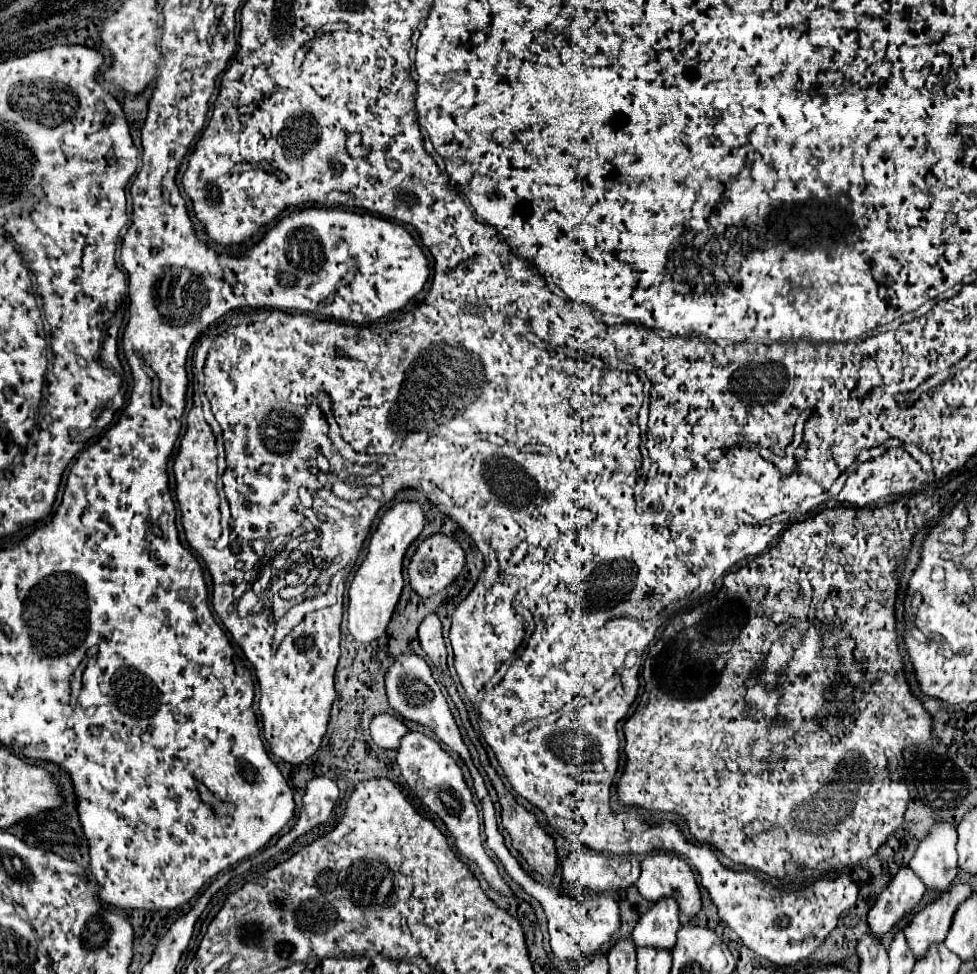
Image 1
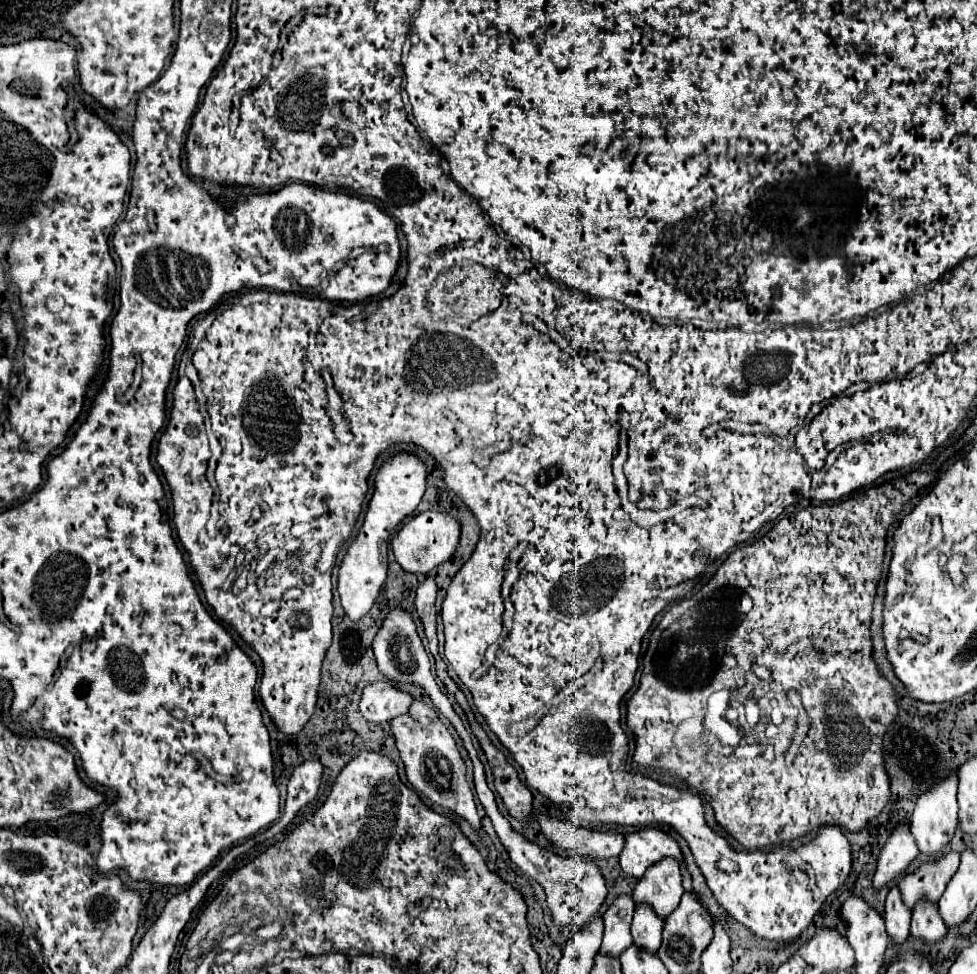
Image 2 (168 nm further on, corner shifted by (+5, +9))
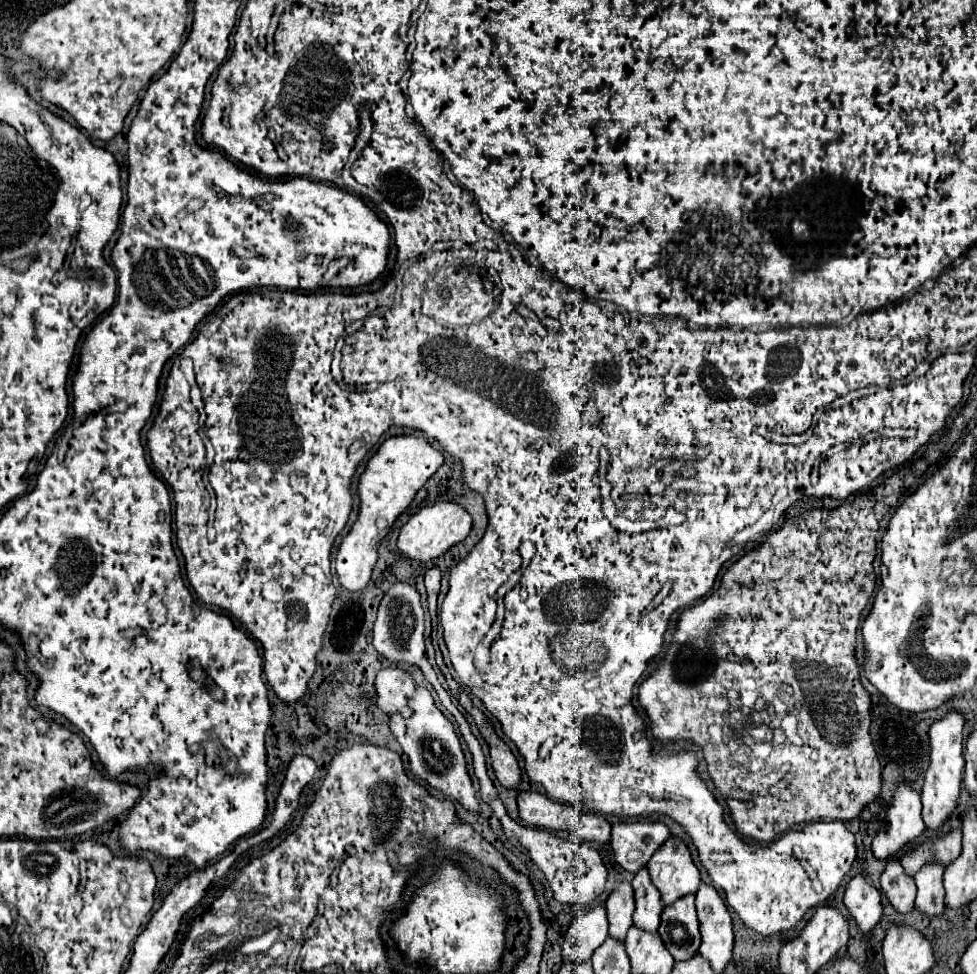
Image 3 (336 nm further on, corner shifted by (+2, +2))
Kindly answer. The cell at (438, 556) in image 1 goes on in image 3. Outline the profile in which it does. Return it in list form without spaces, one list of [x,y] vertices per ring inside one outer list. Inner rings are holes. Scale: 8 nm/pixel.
[[[439,501],[439,503],[431,505],[431,507],[423,507],[419,513],[415,513],[401,527],[401,533],[399,533],[399,539],[397,539],[397,547],[399,547],[401,555],[405,555],[407,559],[415,559],[419,563],[429,563],[429,561],[435,561],[437,557],[445,555],[453,545],[465,541],[469,531],[471,531],[469,513],[457,503]]]

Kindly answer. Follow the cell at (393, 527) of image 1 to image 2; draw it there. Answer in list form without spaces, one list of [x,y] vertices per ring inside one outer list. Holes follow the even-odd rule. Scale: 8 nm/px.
[[[412,452],[392,454],[390,458],[384,460],[380,470],[376,472],[374,494],[368,502],[364,524],[358,536],[354,538],[354,542],[348,546],[348,552],[344,554],[338,570],[338,592],[344,610],[352,620],[360,620],[364,614],[368,614],[372,604],[376,602],[388,572],[386,550],[388,550],[390,532],[420,504],[426,488],[426,474],[428,474],[426,464]]]

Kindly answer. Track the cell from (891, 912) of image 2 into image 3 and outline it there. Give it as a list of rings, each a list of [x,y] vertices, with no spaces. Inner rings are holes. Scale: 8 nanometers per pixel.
[[[889,861],[881,875],[881,889],[897,913],[913,911],[915,881],[905,875],[899,861]]]

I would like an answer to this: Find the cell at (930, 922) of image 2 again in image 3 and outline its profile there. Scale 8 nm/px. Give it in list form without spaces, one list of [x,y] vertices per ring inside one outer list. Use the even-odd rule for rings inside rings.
[[[925,865],[915,875],[915,885],[917,885],[917,899],[915,899],[915,909],[923,917],[937,917],[943,913],[945,903],[945,889],[943,889],[943,867],[941,865]]]

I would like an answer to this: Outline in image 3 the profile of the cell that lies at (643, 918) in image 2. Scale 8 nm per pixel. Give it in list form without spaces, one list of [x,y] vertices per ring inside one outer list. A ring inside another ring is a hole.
[[[645,867],[635,875],[631,885],[635,891],[635,905],[637,905],[633,913],[633,925],[645,931],[651,931],[651,933],[657,931],[657,925],[661,923],[663,905]]]

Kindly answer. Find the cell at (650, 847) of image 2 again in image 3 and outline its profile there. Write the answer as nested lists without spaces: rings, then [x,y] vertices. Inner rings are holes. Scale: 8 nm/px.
[[[619,821],[613,823],[611,847],[615,861],[629,873],[643,869],[653,853],[671,837],[661,821]]]

